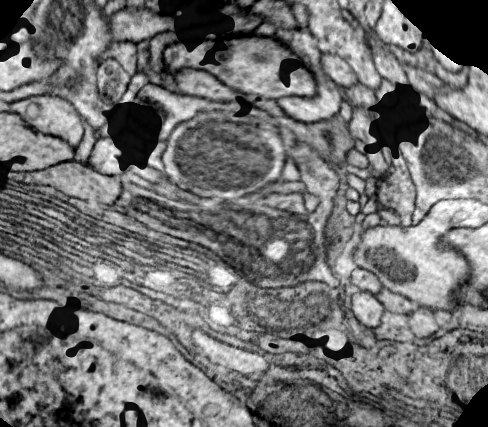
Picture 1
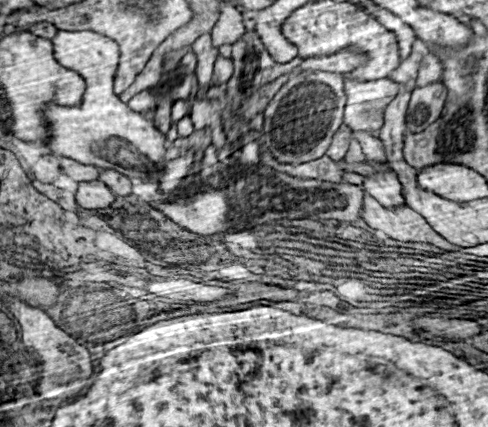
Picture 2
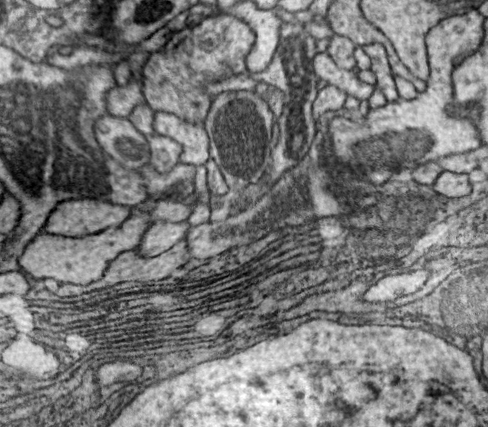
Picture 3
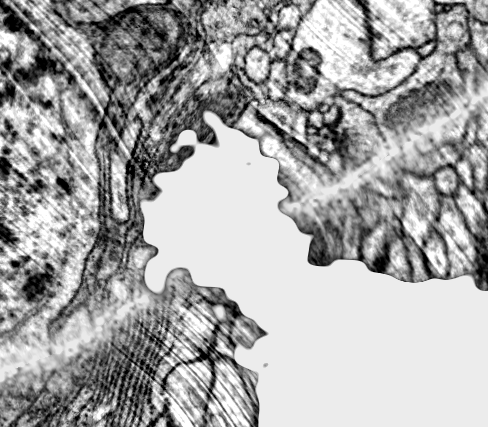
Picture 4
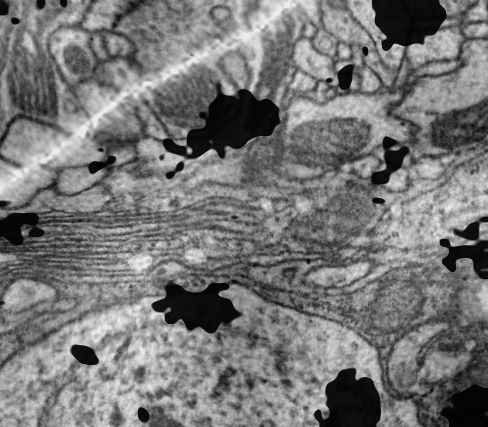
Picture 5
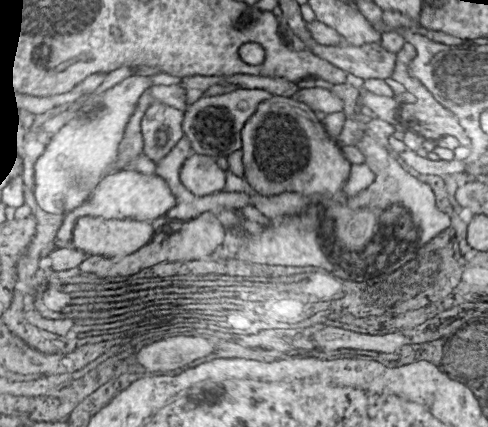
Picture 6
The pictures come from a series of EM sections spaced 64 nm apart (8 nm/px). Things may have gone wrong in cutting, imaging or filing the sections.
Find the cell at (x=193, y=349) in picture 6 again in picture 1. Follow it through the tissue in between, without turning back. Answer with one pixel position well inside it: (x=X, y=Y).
(x=15, y=274)

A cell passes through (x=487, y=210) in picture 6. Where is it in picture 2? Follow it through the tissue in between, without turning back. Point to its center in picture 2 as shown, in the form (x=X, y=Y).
(x=118, y=184)

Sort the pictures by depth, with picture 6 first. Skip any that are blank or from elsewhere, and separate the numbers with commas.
6, 4, 1, 2, 3, 5

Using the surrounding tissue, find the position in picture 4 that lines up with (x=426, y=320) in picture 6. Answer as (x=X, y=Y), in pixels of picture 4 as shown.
(x=154, y=109)

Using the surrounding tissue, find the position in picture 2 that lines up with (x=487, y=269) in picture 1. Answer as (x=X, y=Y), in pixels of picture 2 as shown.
(x=12, y=91)

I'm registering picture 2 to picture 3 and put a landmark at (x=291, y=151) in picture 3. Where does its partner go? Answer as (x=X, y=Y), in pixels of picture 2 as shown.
(x=245, y=156)

